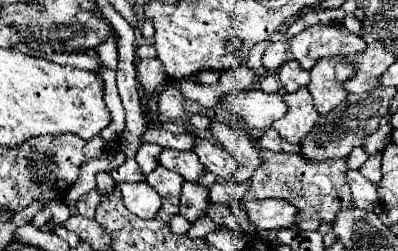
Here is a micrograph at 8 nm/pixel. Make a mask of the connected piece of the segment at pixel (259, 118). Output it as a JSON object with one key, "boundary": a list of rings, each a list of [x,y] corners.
{"boundary":[[[248,88],[226,94],[220,104],[230,114],[230,118],[234,118],[236,114],[238,118],[244,118],[248,128],[264,132],[272,126],[274,120],[286,114],[286,104],[282,96],[282,92],[264,94],[260,88]]]}

